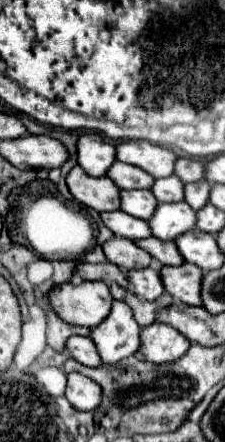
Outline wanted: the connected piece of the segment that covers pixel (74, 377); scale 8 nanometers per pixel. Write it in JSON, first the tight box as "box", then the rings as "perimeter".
{"box":[66,373,102,411],"perimeter":[[[70,373],[68,375],[68,385],[66,385],[66,399],[80,411],[94,411],[100,403],[102,391],[98,389],[98,383],[92,379],[86,379],[80,373]]]}

